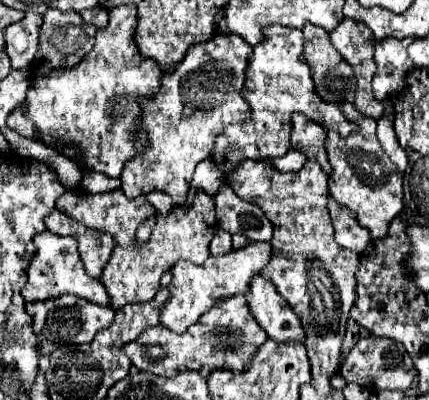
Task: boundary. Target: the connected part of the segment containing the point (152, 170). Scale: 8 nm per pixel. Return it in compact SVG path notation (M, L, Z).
M214 35L208 41L196 43L196 47L188 49L188 55L180 61L180 67L176 71L162 77L160 93L142 101L142 119L140 123L148 129L150 147L144 155L132 159L124 171L122 171L122 191L128 199L146 195L150 191L164 191L172 197L176 205L182 205L186 201L190 181L194 177L194 167L206 159L212 153L214 139L224 131L230 123L244 123L248 121L250 107L244 103L240 91L244 87L246 79L246 67L248 59L252 57L252 45L244 43L240 35Z

